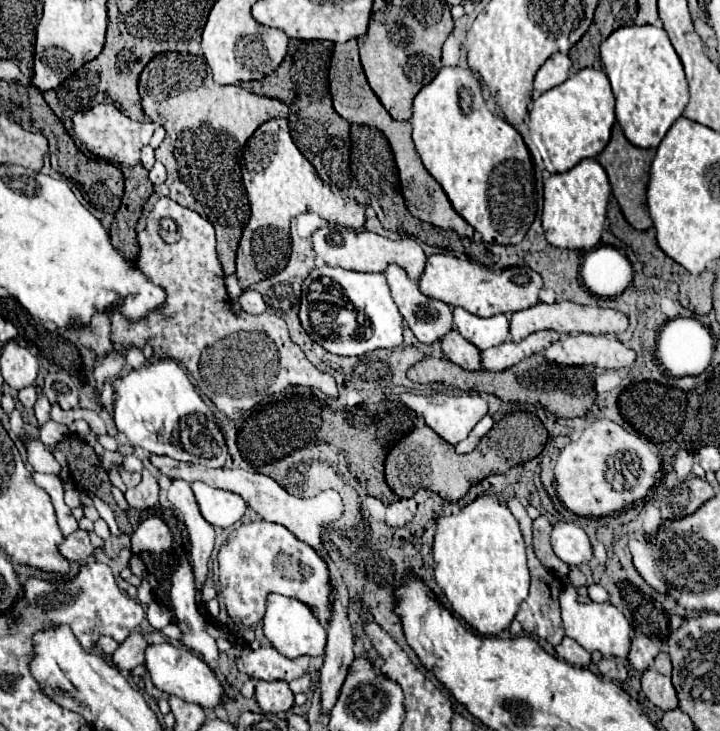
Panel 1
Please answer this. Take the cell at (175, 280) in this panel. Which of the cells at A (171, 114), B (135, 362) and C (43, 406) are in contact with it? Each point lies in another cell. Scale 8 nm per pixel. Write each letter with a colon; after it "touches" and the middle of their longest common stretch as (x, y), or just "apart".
A: touches (195, 211)
B: touches (133, 347)
C: apart

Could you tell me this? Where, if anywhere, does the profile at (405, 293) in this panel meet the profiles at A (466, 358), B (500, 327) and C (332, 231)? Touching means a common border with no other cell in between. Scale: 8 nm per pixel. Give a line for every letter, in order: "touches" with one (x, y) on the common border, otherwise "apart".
A: touches (447, 332)
B: touches (452, 318)
C: touches (403, 269)

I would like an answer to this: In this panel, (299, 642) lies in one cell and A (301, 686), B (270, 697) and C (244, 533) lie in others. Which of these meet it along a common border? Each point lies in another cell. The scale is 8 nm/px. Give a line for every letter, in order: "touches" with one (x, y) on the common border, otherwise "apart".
A: apart
B: apart
C: touches (294, 598)

